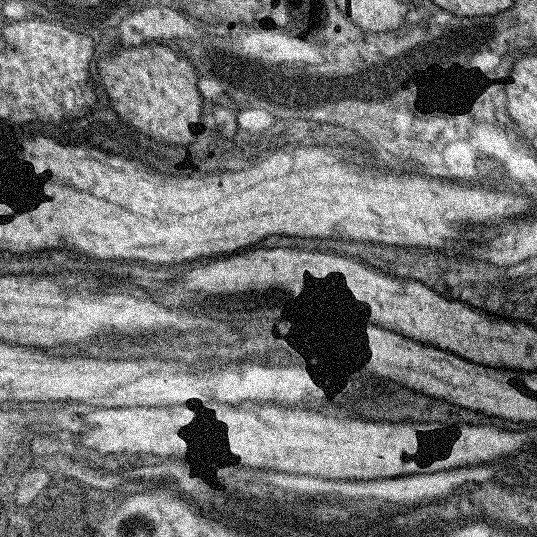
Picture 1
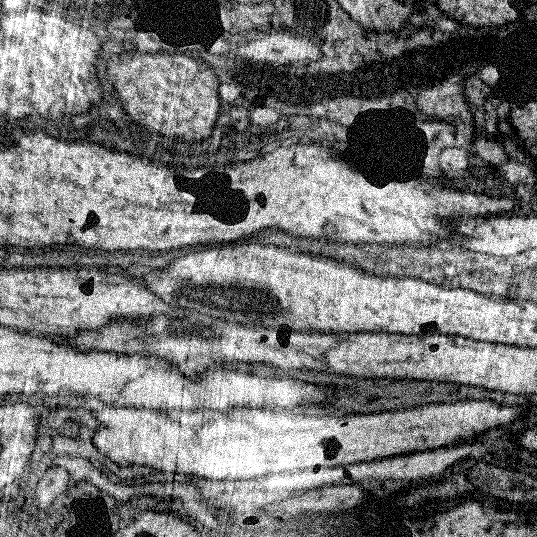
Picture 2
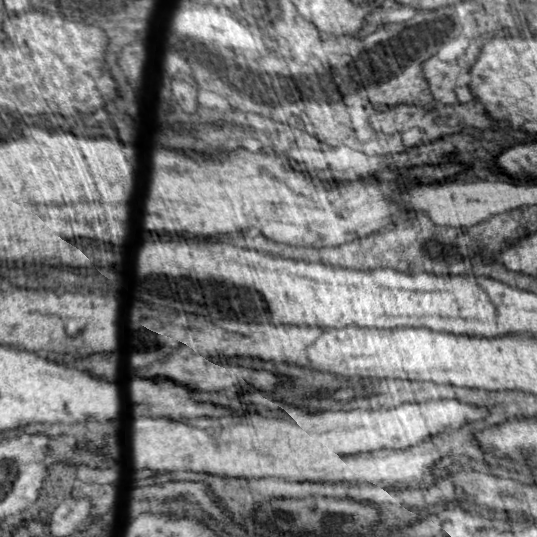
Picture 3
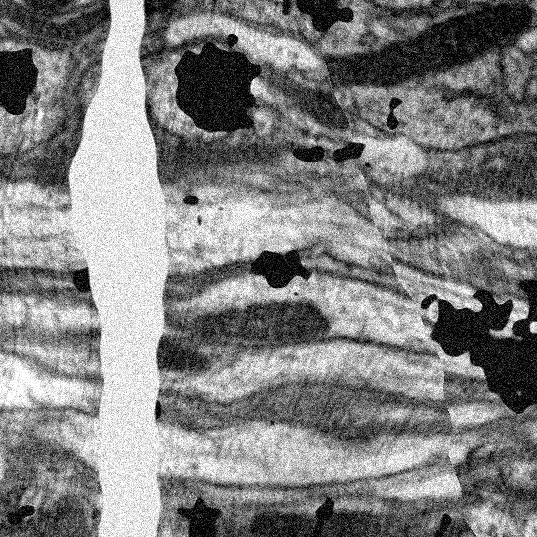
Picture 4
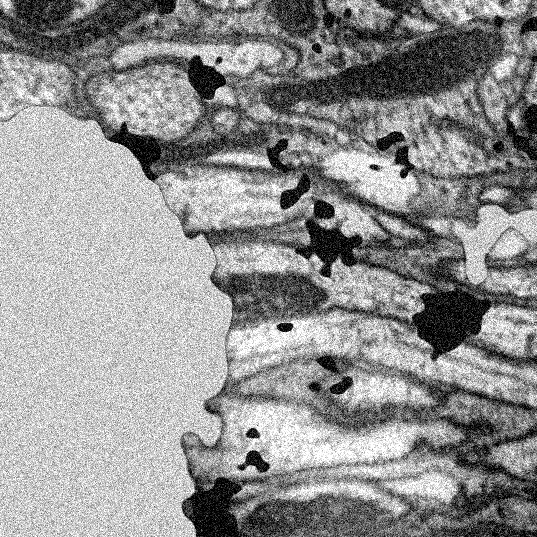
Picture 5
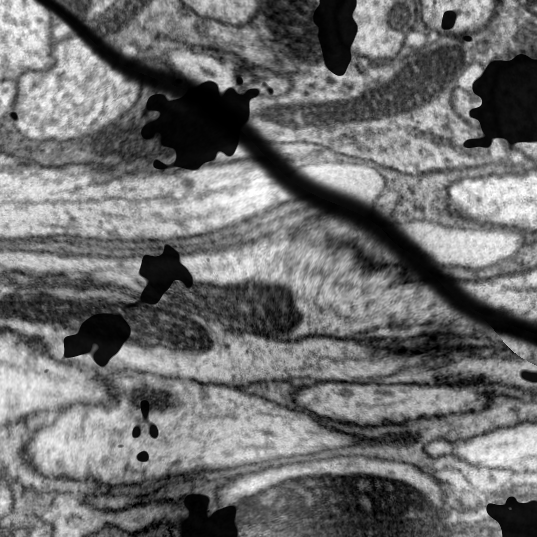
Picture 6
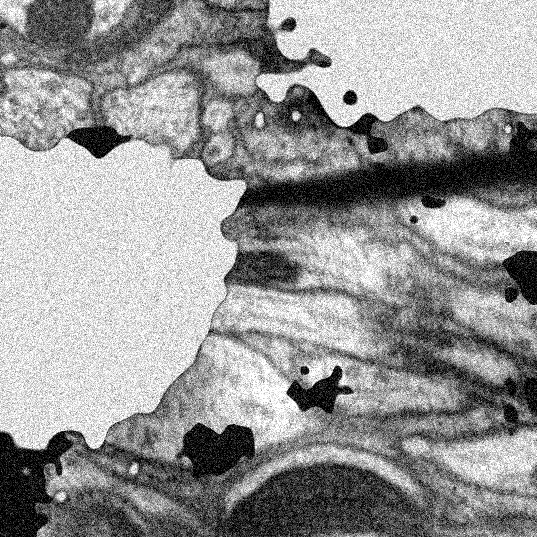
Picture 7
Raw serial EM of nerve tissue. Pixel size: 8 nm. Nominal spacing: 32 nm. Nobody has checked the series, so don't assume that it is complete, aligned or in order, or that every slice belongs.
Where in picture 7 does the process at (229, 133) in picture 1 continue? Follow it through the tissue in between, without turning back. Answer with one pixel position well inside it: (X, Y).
(218, 148)

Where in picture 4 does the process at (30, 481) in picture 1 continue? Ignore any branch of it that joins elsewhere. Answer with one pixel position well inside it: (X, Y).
(31, 499)

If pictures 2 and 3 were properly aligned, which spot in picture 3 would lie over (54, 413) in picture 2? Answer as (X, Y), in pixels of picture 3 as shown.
(80, 439)

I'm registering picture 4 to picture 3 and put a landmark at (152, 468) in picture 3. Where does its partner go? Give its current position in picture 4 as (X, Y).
(172, 473)

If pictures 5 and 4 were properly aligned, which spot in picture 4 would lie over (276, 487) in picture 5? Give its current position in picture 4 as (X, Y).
(278, 498)

